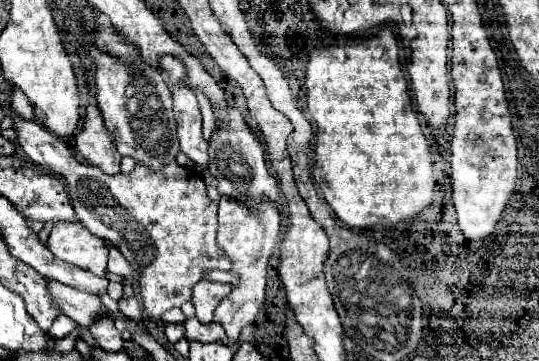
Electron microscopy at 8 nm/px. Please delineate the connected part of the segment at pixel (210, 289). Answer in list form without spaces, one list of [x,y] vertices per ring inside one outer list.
[[[200,281],[192,289],[192,305],[196,309],[196,317],[200,323],[210,323],[216,305],[230,293],[228,283],[210,283]]]

